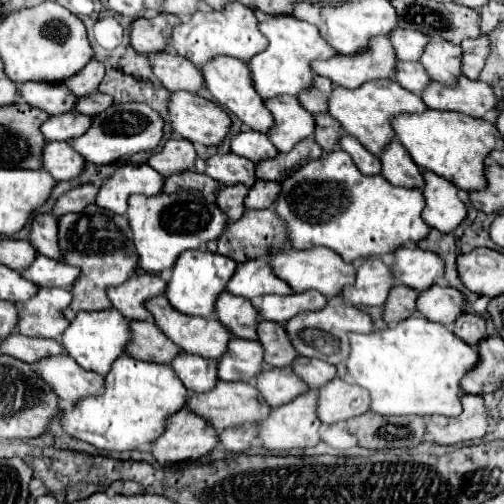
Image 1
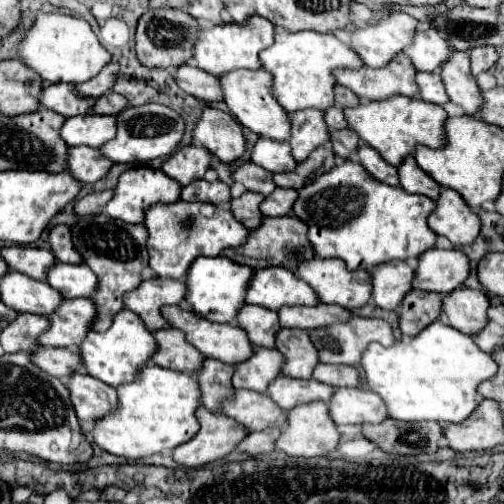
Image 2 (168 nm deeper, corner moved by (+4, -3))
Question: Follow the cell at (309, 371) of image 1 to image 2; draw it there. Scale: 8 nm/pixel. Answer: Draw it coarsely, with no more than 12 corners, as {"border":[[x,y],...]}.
{"border":[[317,364],[313,378],[339,386],[361,386],[353,366]]}

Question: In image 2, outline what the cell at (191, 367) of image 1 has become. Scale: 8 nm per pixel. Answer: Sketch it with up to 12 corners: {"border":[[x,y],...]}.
{"border":[[205,358],[197,384],[201,402],[217,412],[231,396],[233,366]]}

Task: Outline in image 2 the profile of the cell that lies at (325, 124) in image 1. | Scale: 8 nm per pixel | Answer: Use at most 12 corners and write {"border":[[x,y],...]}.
{"border":[[351,128],[329,134],[333,152],[347,160],[355,154],[359,138]]}

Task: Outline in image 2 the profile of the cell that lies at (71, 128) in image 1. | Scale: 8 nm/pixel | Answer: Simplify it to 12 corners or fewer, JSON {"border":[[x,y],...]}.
{"border":[[115,116],[67,118],[67,146],[101,146],[115,136]]}

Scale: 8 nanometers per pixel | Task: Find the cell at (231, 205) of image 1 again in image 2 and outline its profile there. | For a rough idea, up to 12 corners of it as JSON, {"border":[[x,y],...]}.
{"border":[[245,192],[231,200],[231,214],[247,230],[261,222],[263,194]]}

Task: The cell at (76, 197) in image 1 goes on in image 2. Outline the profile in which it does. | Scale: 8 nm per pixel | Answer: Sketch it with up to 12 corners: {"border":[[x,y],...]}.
{"border":[[111,190],[91,192],[75,202],[77,216],[101,214]]}

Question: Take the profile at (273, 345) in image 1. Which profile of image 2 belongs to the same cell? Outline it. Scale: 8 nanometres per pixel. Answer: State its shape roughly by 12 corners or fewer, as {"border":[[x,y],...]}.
{"border":[[281,328],[283,376],[311,378],[319,362],[307,330]]}

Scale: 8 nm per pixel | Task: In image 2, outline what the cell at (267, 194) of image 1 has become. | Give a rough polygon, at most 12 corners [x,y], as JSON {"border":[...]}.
{"border":[[275,188],[261,202],[263,216],[291,214],[295,190]]}

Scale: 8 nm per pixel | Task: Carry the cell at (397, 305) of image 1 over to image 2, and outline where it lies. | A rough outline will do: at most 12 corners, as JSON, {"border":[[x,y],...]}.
{"border":[[411,290],[399,310],[405,336],[439,318],[435,292]]}

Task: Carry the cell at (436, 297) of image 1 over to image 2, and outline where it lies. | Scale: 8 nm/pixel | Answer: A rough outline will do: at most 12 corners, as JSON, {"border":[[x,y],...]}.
{"border":[[471,288],[443,296],[439,320],[463,334],[487,324],[489,298]]}

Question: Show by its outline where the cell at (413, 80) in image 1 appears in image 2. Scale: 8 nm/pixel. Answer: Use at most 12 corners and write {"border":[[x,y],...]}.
{"border":[[417,72],[419,98],[445,104],[441,76],[437,72]]}

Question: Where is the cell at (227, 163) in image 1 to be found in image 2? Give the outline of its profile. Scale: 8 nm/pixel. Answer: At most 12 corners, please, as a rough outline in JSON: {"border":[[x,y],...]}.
{"border":[[243,162],[233,174],[247,190],[269,196],[275,190],[271,172]]}

